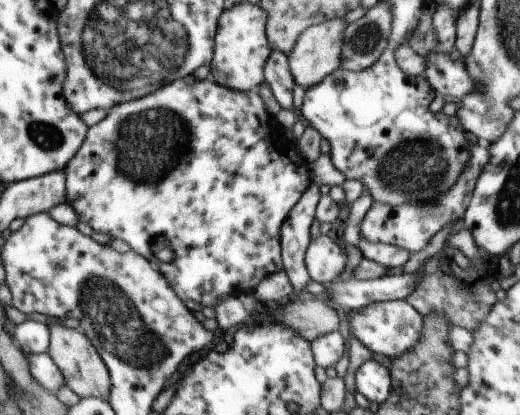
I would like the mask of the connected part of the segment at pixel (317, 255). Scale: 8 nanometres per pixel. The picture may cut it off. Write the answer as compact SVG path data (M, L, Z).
M322 234L310 239L304 253L304 264L310 279L323 285L345 276L352 267L339 245Z

